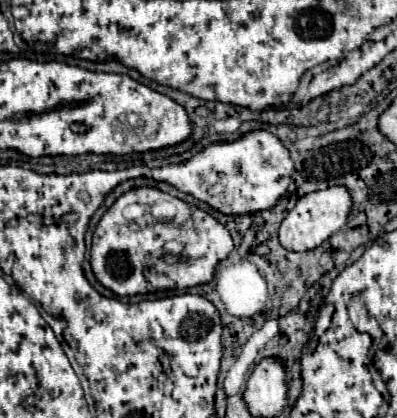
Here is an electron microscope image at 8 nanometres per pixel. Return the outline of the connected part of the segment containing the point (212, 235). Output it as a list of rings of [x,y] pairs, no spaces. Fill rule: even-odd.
[[[142,186],[124,192],[98,222],[90,250],[90,266],[102,286],[118,296],[134,296],[146,294],[146,268],[170,276],[178,288],[208,284],[214,278],[216,266],[232,250],[234,242],[230,232],[214,216],[168,192],[152,186]],[[168,240],[184,242],[184,254],[190,256],[192,262],[182,266],[170,266],[162,262],[162,242]]]

